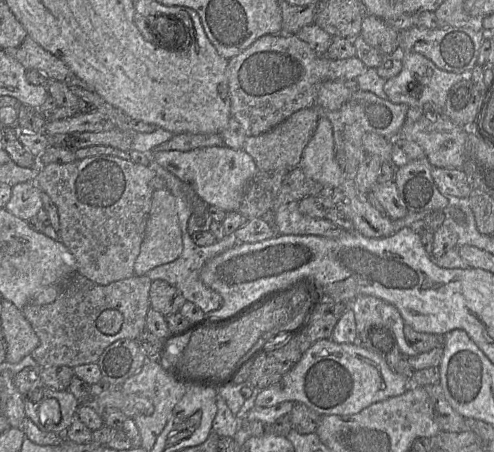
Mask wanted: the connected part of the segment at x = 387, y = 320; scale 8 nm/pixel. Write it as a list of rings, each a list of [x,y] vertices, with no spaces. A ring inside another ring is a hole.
[[[370,295],[358,296],[346,303],[355,316],[357,339],[358,334],[366,327],[383,324],[395,335],[401,353],[406,357],[414,357],[418,353],[408,345],[404,336],[404,320],[398,309],[392,304]]]

